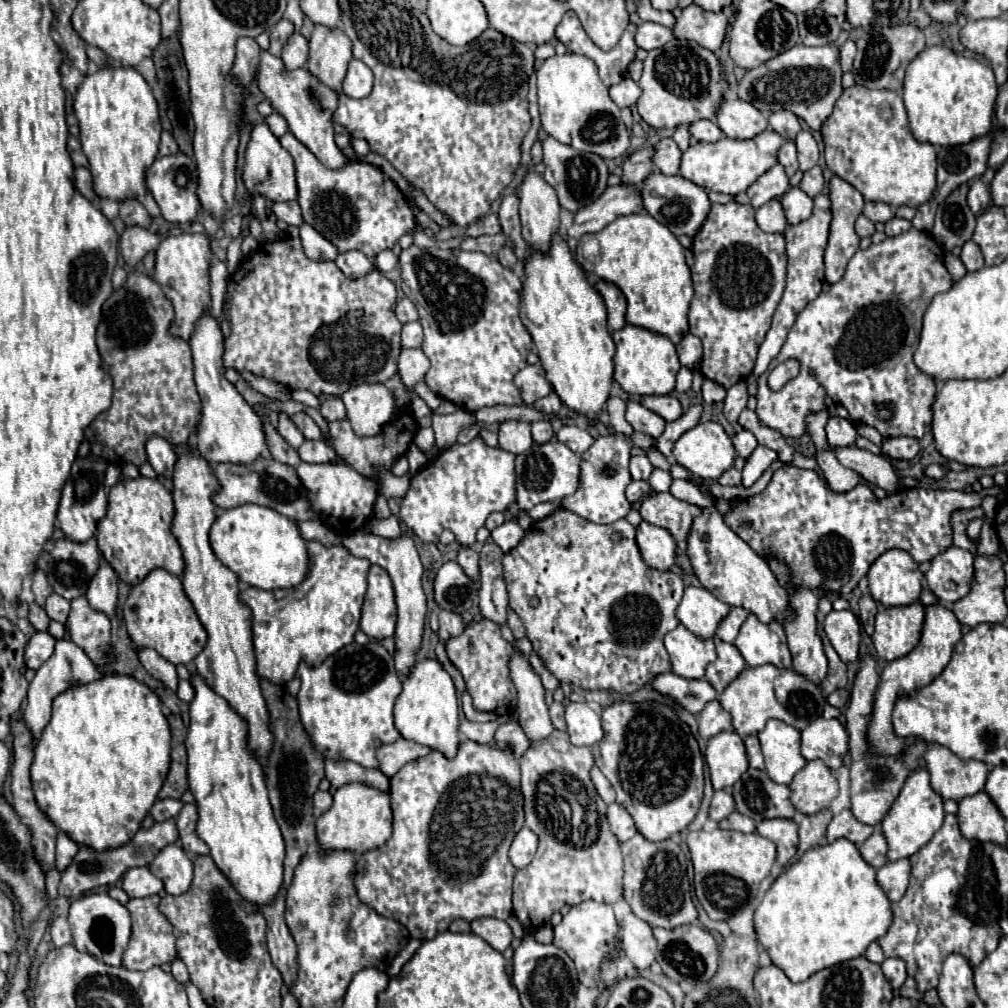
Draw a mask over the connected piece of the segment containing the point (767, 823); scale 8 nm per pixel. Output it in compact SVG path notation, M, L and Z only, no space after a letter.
M784 818L762 820L756 826L756 832L776 844L778 862L782 866L786 866L794 858L796 848L798 848L798 826L794 820L784 820Z

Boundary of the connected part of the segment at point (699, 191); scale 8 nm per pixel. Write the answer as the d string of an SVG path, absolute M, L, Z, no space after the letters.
M654 170L644 180L642 190L640 190L640 196L642 196L644 210L652 218L656 218L660 224L664 224L674 236L680 236L680 234L694 236L700 230L702 222L706 220L706 216L710 212L710 200L708 200L708 194L704 192L704 188L700 188L694 182L682 178L680 174L666 176L666 174Z

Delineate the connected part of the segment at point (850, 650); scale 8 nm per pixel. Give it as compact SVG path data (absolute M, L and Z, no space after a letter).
M832 610L824 620L824 632L842 662L858 660L860 622L852 610Z

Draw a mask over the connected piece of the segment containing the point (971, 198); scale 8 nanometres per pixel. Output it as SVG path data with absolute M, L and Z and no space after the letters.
M972 180L968 190L968 206L974 214L984 212L990 206L990 192L982 180Z

